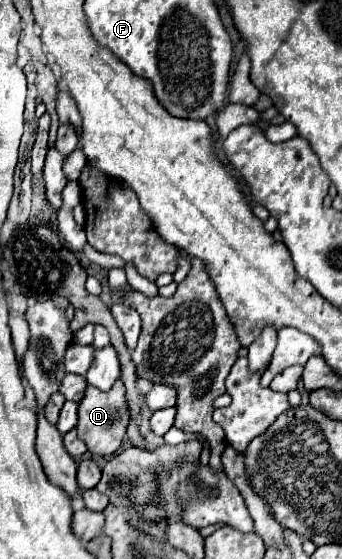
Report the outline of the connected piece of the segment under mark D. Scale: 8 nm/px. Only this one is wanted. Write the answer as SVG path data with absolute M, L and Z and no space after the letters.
M120 379L112 385L110 391L100 391L92 385L86 387L84 399L78 405L76 431L78 431L80 439L88 445L88 451L92 455L108 457L124 443L124 437L126 437L126 411L128 411L124 395L126 395L126 391L124 391L124 385L122 385Z

